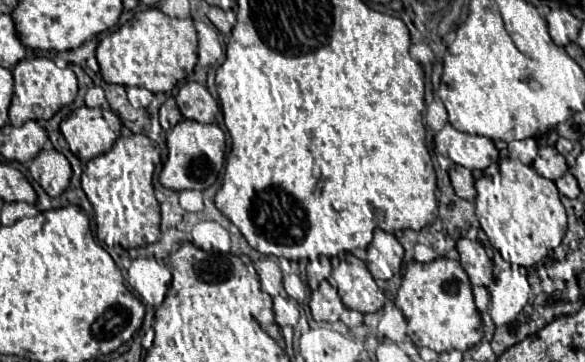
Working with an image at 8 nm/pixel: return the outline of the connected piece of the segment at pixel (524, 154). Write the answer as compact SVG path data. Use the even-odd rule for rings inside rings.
M525 138L525 140L515 140L515 142L509 142L507 150L509 150L509 156L513 160L519 160L523 164L533 164L533 160L537 158L537 142L535 138Z

